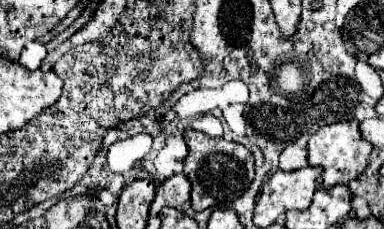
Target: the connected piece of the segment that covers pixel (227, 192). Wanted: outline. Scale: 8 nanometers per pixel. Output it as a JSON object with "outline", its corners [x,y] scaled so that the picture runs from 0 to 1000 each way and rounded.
{"outline":[[[484,563],[479,616],[495,651],[479,694],[479,764],[500,799],[500,913],[531,921],[542,904],[599,904],[620,860],[641,843],[661,782],[661,677],[625,624],[557,607],[521,572]]]}

